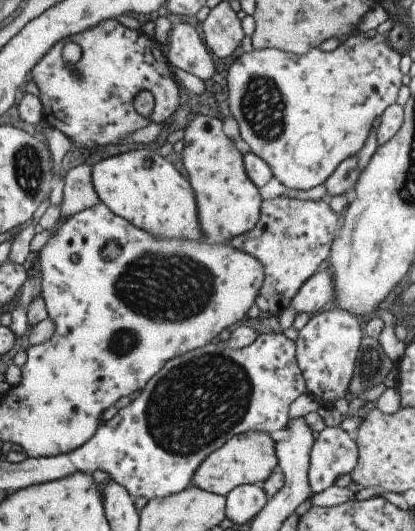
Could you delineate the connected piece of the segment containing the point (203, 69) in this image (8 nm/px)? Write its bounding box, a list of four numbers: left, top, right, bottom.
[166,23,214,81]

